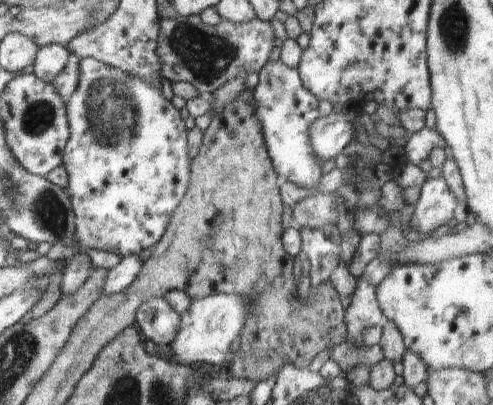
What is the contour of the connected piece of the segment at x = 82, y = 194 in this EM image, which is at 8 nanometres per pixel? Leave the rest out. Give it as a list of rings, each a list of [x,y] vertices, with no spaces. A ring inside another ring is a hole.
[[[84,57],[79,60],[79,83],[76,90],[66,102],[67,119],[69,122],[69,139],[63,150],[62,166],[68,175],[67,192],[70,197],[71,207],[75,214],[75,241],[79,248],[96,248],[113,252],[124,258],[128,255],[138,255],[141,250],[155,245],[164,234],[170,217],[175,208],[180,204],[189,183],[191,171],[191,158],[188,154],[187,134],[185,120],[182,120],[178,109],[170,102],[170,93],[167,85],[153,87],[151,84],[141,81],[138,77],[125,76],[120,69],[104,64],[92,57]]]

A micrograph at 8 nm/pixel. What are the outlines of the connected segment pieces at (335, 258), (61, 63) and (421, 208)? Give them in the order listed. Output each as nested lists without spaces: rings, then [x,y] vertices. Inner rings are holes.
[[[298,227],[298,230],[301,236],[302,257],[308,258],[310,264],[308,274],[311,278],[311,286],[322,285],[341,264],[342,248],[326,238],[322,229]]]
[[[49,44],[39,47],[33,73],[43,81],[51,83],[63,71],[70,58],[69,50],[59,44]]]
[[[442,177],[426,180],[420,189],[419,199],[413,206],[411,228],[431,235],[439,226],[450,222],[457,198]]]

